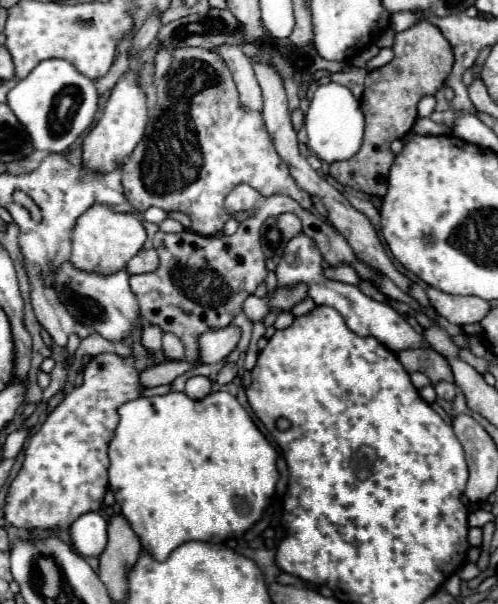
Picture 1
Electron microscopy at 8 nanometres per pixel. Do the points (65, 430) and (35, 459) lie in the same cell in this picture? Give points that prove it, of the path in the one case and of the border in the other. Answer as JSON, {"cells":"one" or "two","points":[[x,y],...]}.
{"cells":"one","points":[[58,436],[67,453],[51,463]]}

